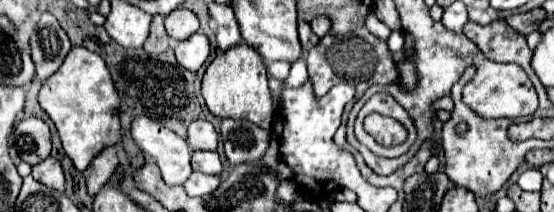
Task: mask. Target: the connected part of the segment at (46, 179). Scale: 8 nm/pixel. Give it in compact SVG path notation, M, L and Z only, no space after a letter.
M47 158L43 162L39 162L37 166L33 166L33 178L39 180L41 184L53 188L53 190L65 190L65 176L63 176L63 168L59 164L57 158Z

